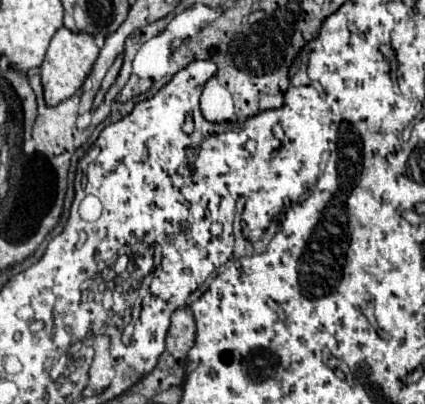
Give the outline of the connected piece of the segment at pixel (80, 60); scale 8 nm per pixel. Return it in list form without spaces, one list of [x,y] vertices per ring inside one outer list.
[[[61,27],[47,49],[45,61],[41,65],[41,81],[43,81],[43,91],[45,91],[45,101],[47,105],[57,105],[57,101],[65,101],[65,97],[71,97],[77,93],[91,73],[95,61],[99,55],[99,47],[95,45],[95,35],[91,33],[75,33],[69,31],[67,27]]]

